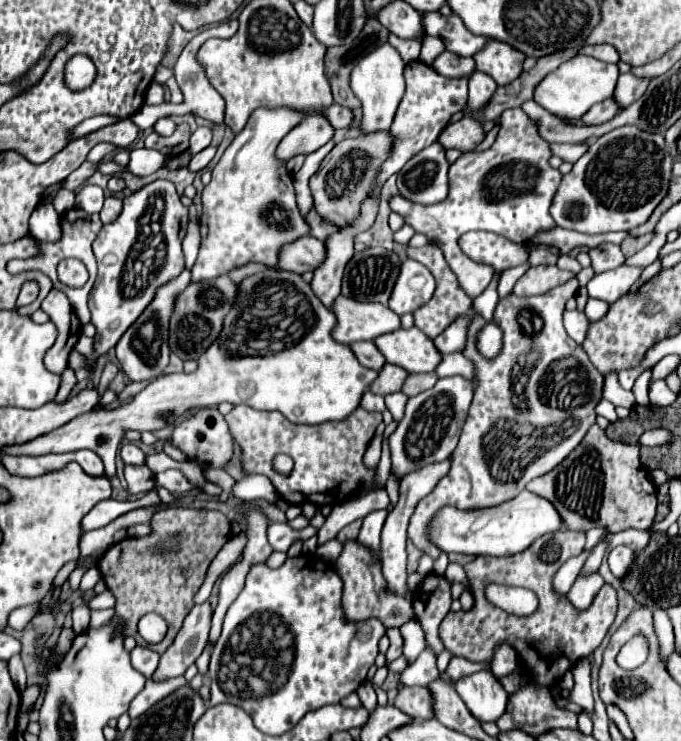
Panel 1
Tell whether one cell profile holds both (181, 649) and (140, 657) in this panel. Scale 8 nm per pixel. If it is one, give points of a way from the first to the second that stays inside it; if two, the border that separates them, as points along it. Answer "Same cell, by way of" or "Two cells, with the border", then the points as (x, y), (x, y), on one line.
Two cells, with the border (152, 679), (152, 676), (155, 675), (156, 670), (158, 669), (160, 655)

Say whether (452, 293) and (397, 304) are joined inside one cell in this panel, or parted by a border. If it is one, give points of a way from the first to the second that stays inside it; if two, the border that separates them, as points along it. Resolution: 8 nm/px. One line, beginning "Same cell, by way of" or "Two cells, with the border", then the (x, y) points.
Two cells, with the border (408, 258), (417, 260), (420, 264), (426, 266), (435, 278), (436, 285), (433, 298), (413, 313)

